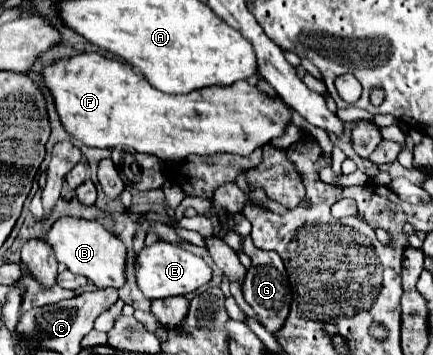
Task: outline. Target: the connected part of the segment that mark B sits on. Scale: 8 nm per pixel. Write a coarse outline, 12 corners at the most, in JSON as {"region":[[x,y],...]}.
{"region":[[59,218],[57,262],[97,288],[125,286],[127,246],[95,220]]}

